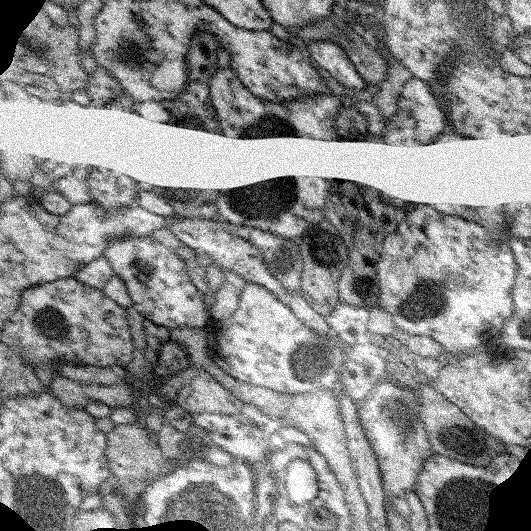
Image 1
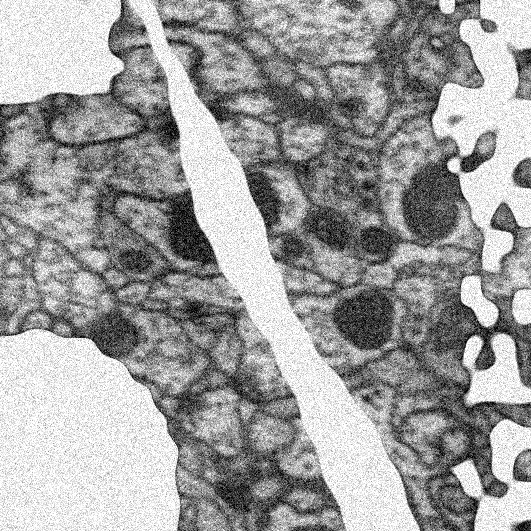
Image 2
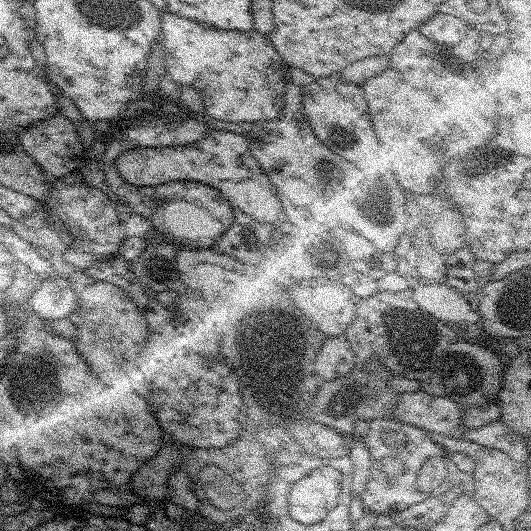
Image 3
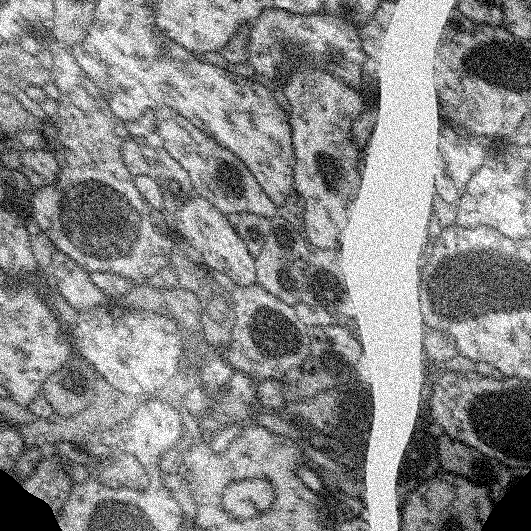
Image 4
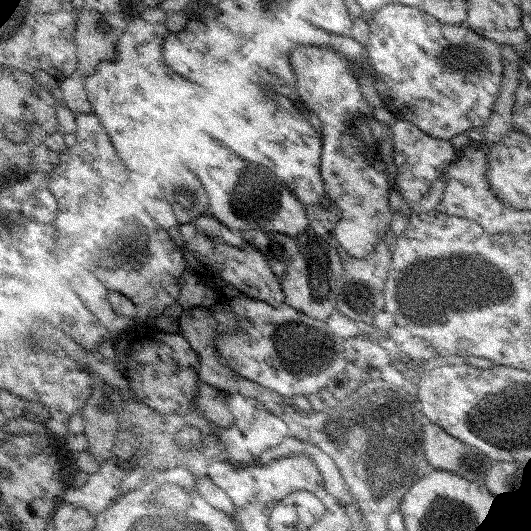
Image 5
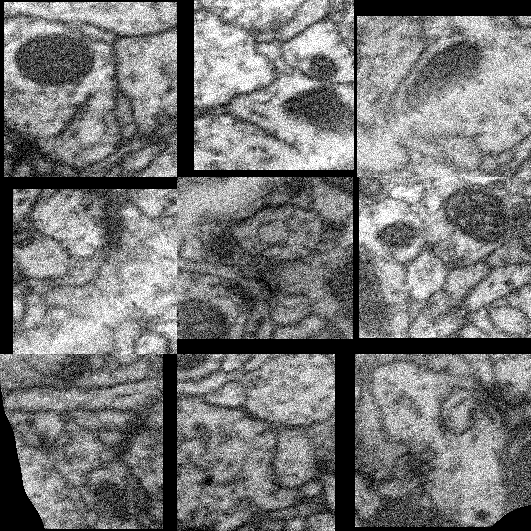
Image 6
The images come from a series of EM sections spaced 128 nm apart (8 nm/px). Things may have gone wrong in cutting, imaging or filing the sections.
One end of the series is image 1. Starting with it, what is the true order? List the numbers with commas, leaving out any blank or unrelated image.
1, 2, 5, 4, 6, 3

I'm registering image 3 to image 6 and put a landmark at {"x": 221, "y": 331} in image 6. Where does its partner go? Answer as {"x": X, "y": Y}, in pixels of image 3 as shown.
{"x": 119, "y": 343}

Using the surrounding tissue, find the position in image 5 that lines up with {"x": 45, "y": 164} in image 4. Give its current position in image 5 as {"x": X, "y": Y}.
{"x": 49, "y": 206}

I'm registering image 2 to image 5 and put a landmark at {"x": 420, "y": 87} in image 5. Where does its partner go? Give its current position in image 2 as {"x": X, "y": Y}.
{"x": 327, "y": 25}

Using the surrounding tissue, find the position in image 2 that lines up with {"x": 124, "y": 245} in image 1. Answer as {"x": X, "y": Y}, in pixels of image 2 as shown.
{"x": 113, "y": 335}

